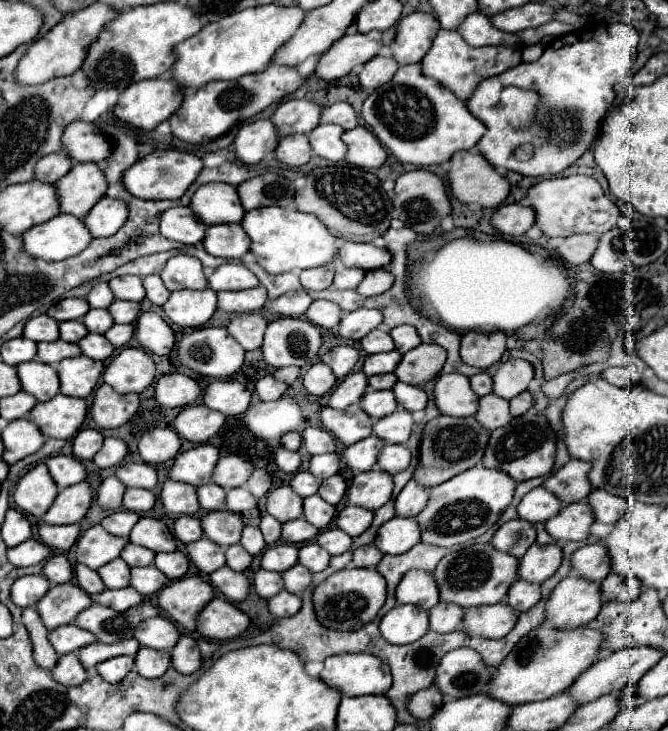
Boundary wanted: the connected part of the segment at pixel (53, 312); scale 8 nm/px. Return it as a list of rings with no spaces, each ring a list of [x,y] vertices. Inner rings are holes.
[[[65,298],[51,306],[47,314],[59,322],[67,320],[81,320],[89,312],[89,302],[85,298]]]

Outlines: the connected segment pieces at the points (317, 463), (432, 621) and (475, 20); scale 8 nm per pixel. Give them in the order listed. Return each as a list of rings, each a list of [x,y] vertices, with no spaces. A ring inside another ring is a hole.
[[[321,454],[321,456],[313,456],[311,464],[309,464],[309,472],[321,480],[335,476],[339,472],[339,456],[333,454]]]
[[[439,602],[429,612],[429,628],[435,632],[455,632],[463,624],[465,610],[451,602]]]
[[[473,12],[465,18],[465,22],[457,30],[471,46],[519,46],[517,34],[507,34],[491,24],[491,18]]]

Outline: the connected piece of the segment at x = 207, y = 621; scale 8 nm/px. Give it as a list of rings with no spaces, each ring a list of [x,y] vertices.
[[[213,598],[197,618],[197,632],[211,640],[231,640],[249,628],[251,620],[225,598]]]

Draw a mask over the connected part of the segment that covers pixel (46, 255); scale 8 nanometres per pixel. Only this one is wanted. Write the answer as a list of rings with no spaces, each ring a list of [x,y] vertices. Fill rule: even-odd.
[[[59,214],[23,234],[25,250],[49,262],[59,262],[83,252],[93,236],[85,222],[73,214]]]

